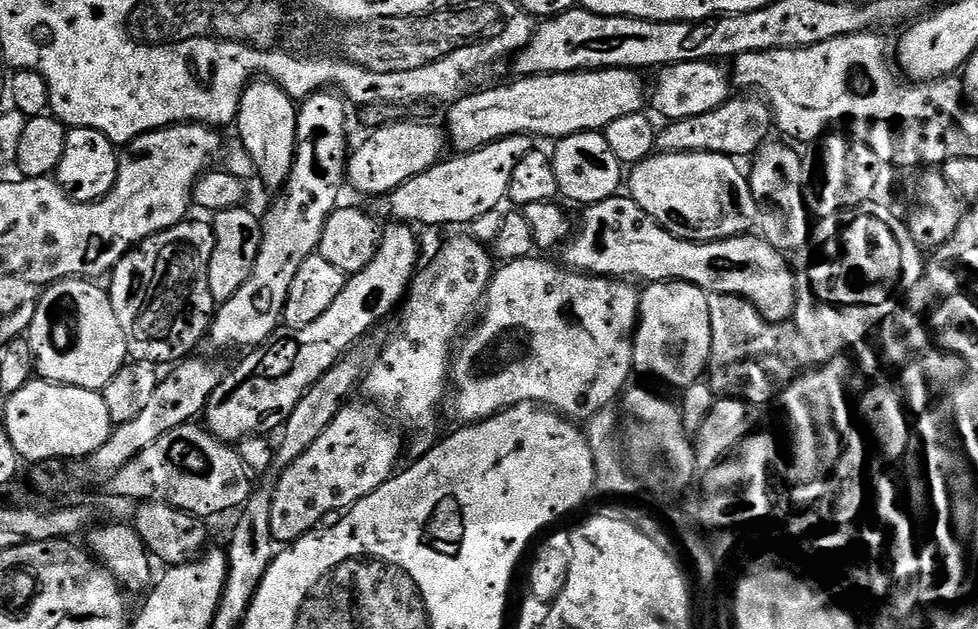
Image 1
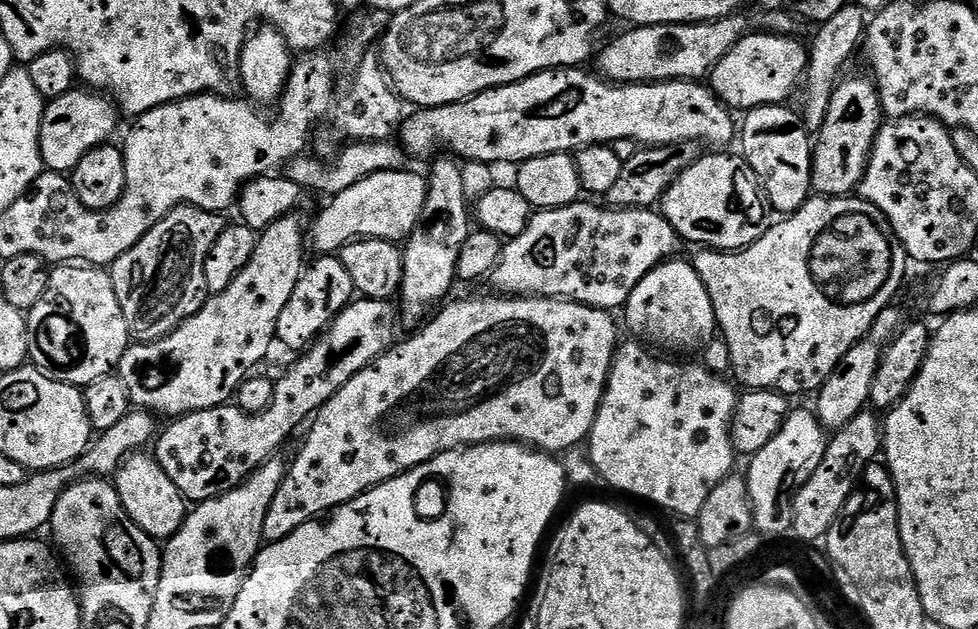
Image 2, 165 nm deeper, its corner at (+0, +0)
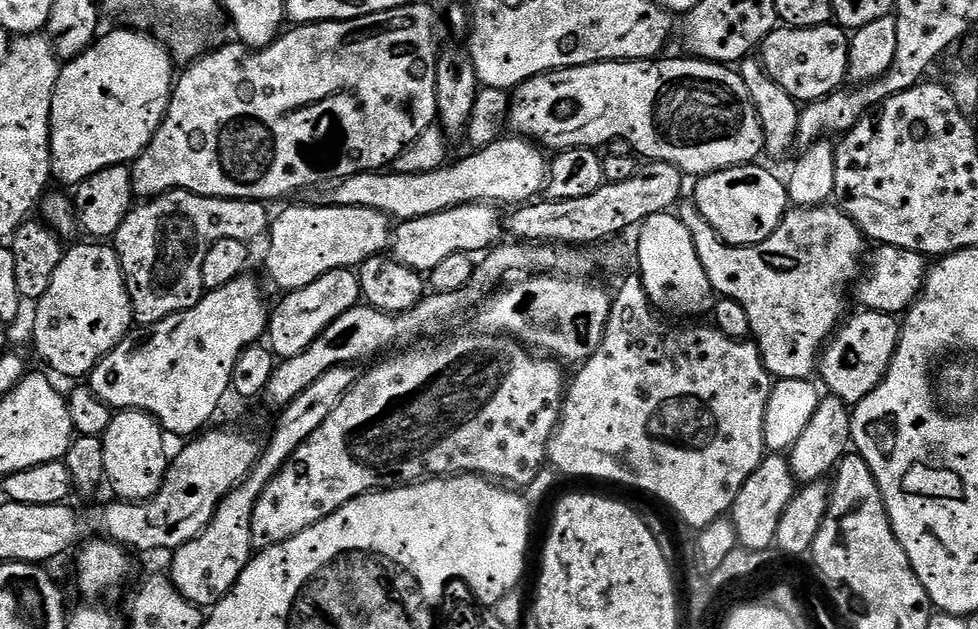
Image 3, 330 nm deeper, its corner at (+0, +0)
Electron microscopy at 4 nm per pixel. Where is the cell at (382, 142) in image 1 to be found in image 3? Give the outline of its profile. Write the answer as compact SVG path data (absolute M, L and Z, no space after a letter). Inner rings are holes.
M657 58L655 60L603 60L601 64L587 64L586 66L578 66L577 68L558 68L554 72L549 72L543 76L536 76L533 80L527 80L525 84L521 84L519 88L515 89L510 96L510 107L506 113L506 124L510 129L513 128L513 133L519 134L523 139L535 142L541 149L549 150L563 150L566 148L594 148L597 150L603 149L614 139L625 139L633 146L633 150L637 157L643 158L648 162L659 162L662 164L672 164L674 167L680 169L681 172L687 174L692 178L699 178L701 176L709 176L711 172L721 172L727 168L733 168L739 164L750 164L761 159L764 152L764 131L762 130L762 122L758 118L758 110L754 106L754 102L750 98L750 90L746 90L746 82L742 82L739 71L733 70L731 67L723 64L713 64L711 60L697 60L695 58L687 58L688 60L664 60L665 58Z

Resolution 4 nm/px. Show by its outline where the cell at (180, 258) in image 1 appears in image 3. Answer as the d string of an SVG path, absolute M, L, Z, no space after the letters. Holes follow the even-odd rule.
M163 192L151 202L140 202L128 213L114 237L114 247L124 271L124 281L132 299L132 315L137 325L151 326L170 318L176 312L190 310L204 297L202 261L210 254L214 242L234 238L253 242L270 228L270 212L259 200L219 200L213 196L199 196L193 192Z

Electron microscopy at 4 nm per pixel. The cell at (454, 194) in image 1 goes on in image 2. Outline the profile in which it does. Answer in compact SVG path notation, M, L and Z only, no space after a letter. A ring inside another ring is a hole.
M397 170L370 174L362 182L354 182L350 190L331 197L328 204L310 224L310 248L316 254L336 254L351 240L407 241L420 223L420 215L426 206L427 179L416 172Z

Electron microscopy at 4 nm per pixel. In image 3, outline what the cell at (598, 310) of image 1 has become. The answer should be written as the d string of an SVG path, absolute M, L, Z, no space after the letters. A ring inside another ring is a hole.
M475 334L476 336L460 336L457 340L448 340L437 348L428 348L425 352L412 352L409 356L400 356L397 360L388 360L385 364L377 363L370 372L357 379L354 387L348 391L346 398L338 402L338 406L314 430L314 434L288 459L284 469L274 477L266 486L264 493L258 498L254 506L254 518L252 519L252 547L259 550L269 548L275 544L286 542L294 538L294 534L302 534L310 526L314 526L322 518L334 514L346 502L350 502L359 496L365 496L368 492L387 490L397 486L407 486L413 482L419 482L425 478L443 478L446 476L458 476L461 474L475 474L485 478L495 478L508 486L527 486L534 482L534 478L545 467L550 456L550 441L560 427L560 413L564 410L564 397L566 395L565 369L555 359L537 358L519 340L503 334Z

